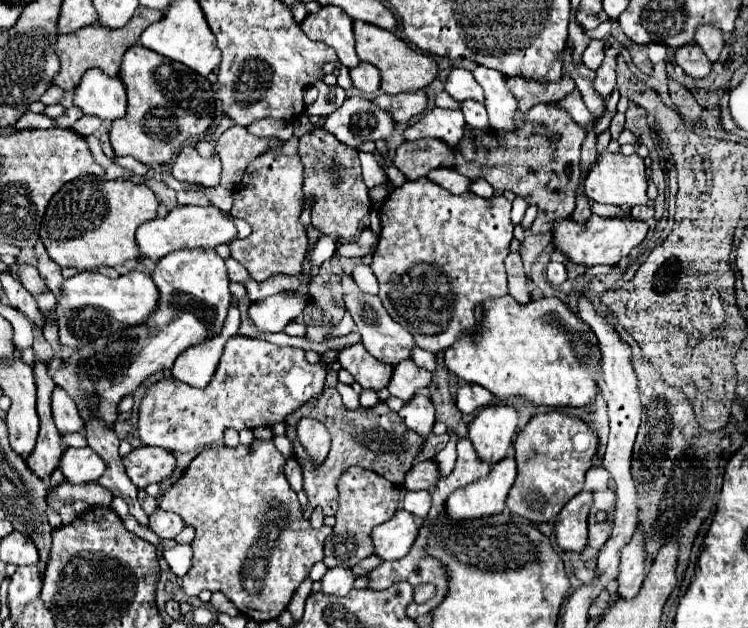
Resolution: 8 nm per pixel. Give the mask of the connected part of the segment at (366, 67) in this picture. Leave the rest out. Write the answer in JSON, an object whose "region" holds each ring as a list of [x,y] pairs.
{"region":[[[359,62],[359,66],[349,70],[349,76],[353,80],[353,86],[361,92],[367,92],[367,94],[375,94],[381,86],[379,70],[373,68],[373,64],[367,64],[367,62]]]}

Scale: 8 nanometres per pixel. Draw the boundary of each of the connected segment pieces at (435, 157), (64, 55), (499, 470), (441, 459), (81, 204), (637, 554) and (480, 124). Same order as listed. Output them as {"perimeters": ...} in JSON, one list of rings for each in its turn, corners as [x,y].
{"perimeters":[[[[415,140],[403,142],[397,148],[393,164],[407,176],[407,180],[417,180],[433,168],[449,168],[449,160],[453,160],[453,148],[449,148],[449,144],[441,144],[441,140]]],[[[139,6],[137,14],[121,28],[121,30],[107,30],[107,28],[99,28],[99,26],[85,26],[73,34],[65,34],[65,36],[59,36],[57,40],[57,46],[55,46],[55,54],[61,62],[61,70],[57,76],[53,76],[51,84],[63,88],[63,90],[73,90],[81,76],[89,70],[89,68],[99,68],[103,70],[107,76],[117,76],[119,74],[119,66],[121,66],[121,58],[125,54],[127,48],[131,48],[133,44],[137,44],[141,32],[157,22],[163,14],[159,10],[151,10],[151,8],[143,8]]],[[[509,454],[505,460],[491,464],[491,472],[485,476],[485,480],[475,480],[465,488],[457,488],[457,492],[453,492],[447,500],[447,510],[453,520],[481,518],[501,512],[515,482],[515,474],[515,458]]],[[[449,432],[449,434],[451,434],[449,444],[443,450],[439,450],[437,456],[433,458],[433,460],[437,460],[437,466],[441,468],[441,476],[449,476],[449,472],[453,470],[453,464],[455,464],[455,456],[457,456],[457,452],[455,452],[457,436],[455,436],[455,432]]],[[[83,176],[73,182],[67,182],[61,186],[61,190],[49,200],[47,212],[41,222],[41,242],[45,244],[51,260],[55,260],[59,266],[73,266],[77,270],[95,270],[97,266],[119,266],[127,260],[139,258],[139,248],[135,244],[135,230],[147,222],[157,218],[159,202],[155,194],[145,184],[133,184],[127,178],[107,180],[107,178],[93,178]]],[[[637,530],[625,548],[621,548],[621,564],[619,564],[619,576],[617,576],[617,596],[623,600],[631,600],[645,578],[645,550],[643,550],[643,532]]],[[[463,100],[461,110],[465,114],[465,122],[473,128],[473,130],[483,130],[489,126],[487,122],[487,110],[483,104],[477,104],[477,100]]]]}

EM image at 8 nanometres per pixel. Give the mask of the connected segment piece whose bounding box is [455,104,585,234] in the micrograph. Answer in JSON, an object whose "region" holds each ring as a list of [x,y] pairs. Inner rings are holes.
{"region":[[[537,104],[535,108],[531,108],[529,112],[521,114],[517,110],[515,114],[515,122],[517,122],[517,132],[513,134],[503,134],[503,132],[491,132],[485,136],[475,136],[475,144],[477,144],[477,158],[475,162],[467,162],[463,158],[463,154],[457,150],[455,152],[455,160],[457,160],[457,172],[467,176],[469,180],[475,178],[485,178],[495,190],[505,192],[511,190],[513,194],[521,196],[527,200],[527,204],[537,204],[539,214],[537,220],[531,226],[533,234],[547,234],[553,230],[555,220],[559,218],[567,218],[569,214],[573,214],[575,208],[575,198],[577,198],[577,184],[581,184],[581,168],[579,168],[579,150],[581,144],[585,140],[585,128],[581,128],[571,116],[569,112],[565,112],[559,104]],[[559,134],[559,142],[551,142],[551,136]]]}

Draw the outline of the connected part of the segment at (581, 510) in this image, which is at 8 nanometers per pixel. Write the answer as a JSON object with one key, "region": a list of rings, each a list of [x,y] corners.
{"region":[[[591,492],[573,496],[555,518],[555,538],[561,550],[581,552],[587,546],[587,516],[591,508]]]}

